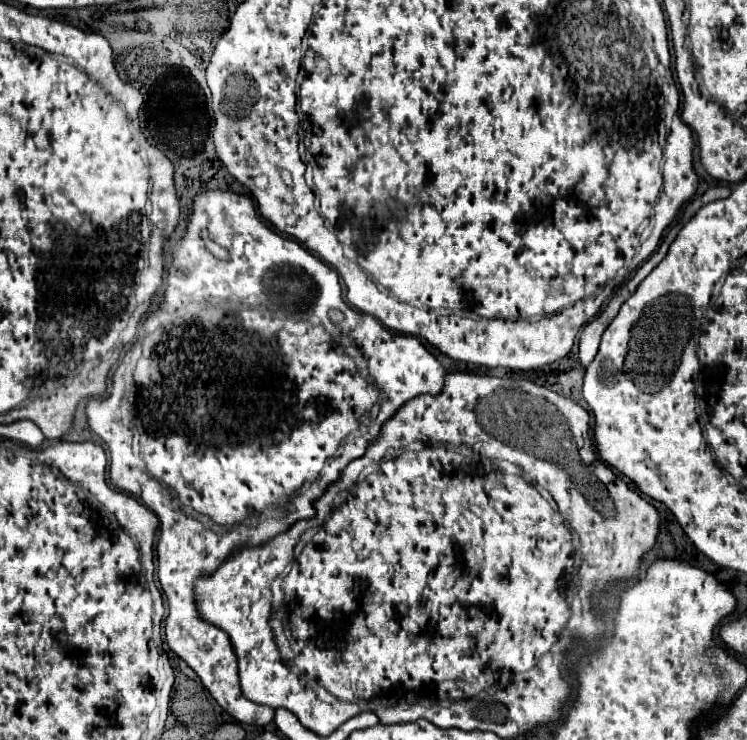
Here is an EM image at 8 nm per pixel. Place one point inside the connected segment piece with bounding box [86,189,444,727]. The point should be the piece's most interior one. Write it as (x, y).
(273, 369)

